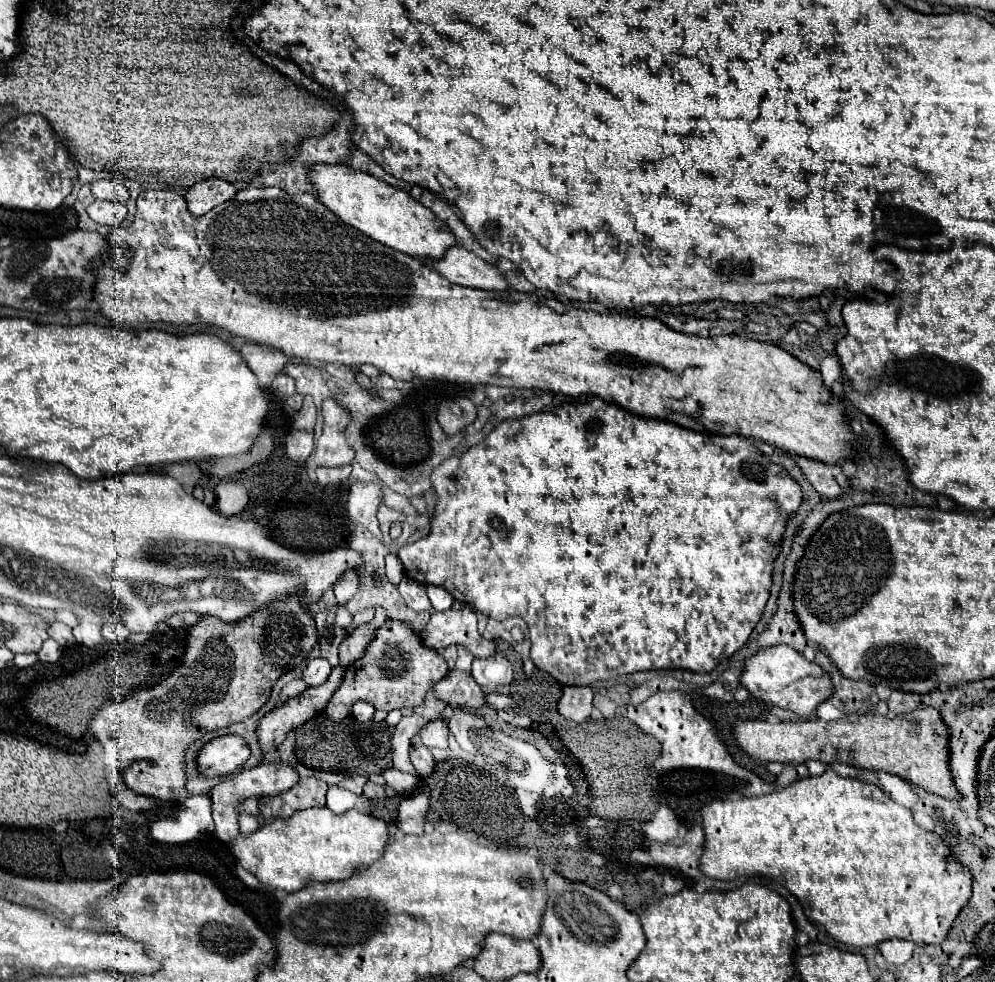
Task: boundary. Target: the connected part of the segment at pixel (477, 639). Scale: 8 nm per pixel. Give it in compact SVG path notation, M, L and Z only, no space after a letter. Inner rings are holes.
M464 606L462 610L434 612L426 628L420 634L424 646L432 650L442 650L450 644L460 644L468 648L476 658L492 656L496 651L495 642L484 640L476 630L476 610Z

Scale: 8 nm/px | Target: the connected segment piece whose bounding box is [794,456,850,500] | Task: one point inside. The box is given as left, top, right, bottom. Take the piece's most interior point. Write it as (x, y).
(829, 480)

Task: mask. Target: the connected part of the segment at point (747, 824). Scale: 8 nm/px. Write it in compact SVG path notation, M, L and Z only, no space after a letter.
M826 770L822 776L808 776L804 780L794 782L788 788L780 788L772 794L762 794L760 796L749 796L758 798L730 798L726 802L712 802L710 806L704 808L704 832L706 832L706 842L704 842L704 870L718 870L718 880L734 880L743 875L763 876L769 879L784 880L784 886L790 890L802 904L804 904L804 914L818 926L822 926L834 940L856 946L856 948L866 948L866 946L876 946L878 942L900 938L900 940L910 940L916 944L940 944L946 934L952 928L952 922L960 914L960 910L968 904L972 898L972 872L958 860L950 856L948 844L938 838L934 832L928 832L920 828L912 812L896 804L886 792L882 792L878 786L860 782L858 778L842 778L834 770Z

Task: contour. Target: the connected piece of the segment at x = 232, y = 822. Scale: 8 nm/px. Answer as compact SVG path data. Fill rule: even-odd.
M286 762L276 763L260 763L257 766L242 770L238 774L234 774L230 780L226 782L220 782L212 788L212 804L214 804L214 822L216 822L216 828L214 828L214 834L224 840L224 842L230 842L238 836L238 812L236 812L236 806L240 800L244 798L258 798L258 796L268 796L268 794L280 794L288 788L292 788L296 782L298 782L298 772L292 764L286 764Z

